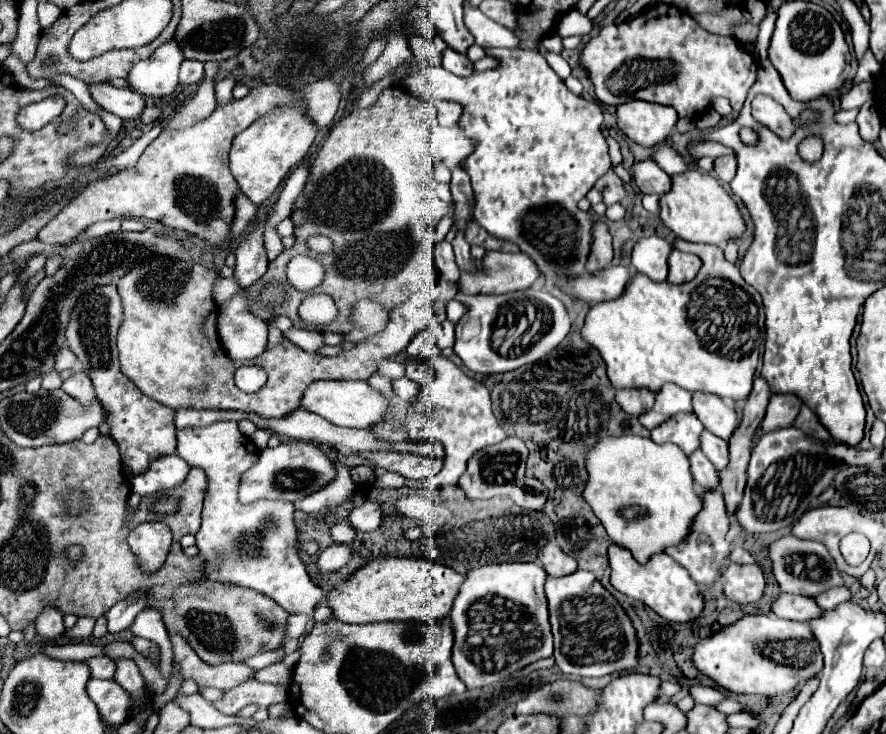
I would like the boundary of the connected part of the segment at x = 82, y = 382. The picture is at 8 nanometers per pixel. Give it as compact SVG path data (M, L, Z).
M77 370L69 380L63 382L61 386L69 396L73 396L75 400L79 400L81 406L89 406L95 398L95 392L93 392L93 384L89 380L89 376L85 376L83 370Z

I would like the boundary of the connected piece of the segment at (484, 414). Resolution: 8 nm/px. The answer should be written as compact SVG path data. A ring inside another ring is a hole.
M437 356L433 360L409 360L407 362L407 378L417 382L419 393L417 400L411 402L407 418L403 420L403 426L407 430L407 436L441 436L441 444L445 444L445 464L441 472L427 480L407 480L401 474L383 474L379 480L375 480L375 486L379 488L425 488L429 492L435 492L437 488L445 484L457 484L461 472L465 472L465 464L473 452L497 444L503 438L507 438L505 430L497 424L493 412L491 412L491 398L489 390L475 382L473 378L465 376L449 358Z

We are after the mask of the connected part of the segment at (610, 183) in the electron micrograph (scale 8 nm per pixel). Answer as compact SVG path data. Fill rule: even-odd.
M609 170L605 176L601 176L601 180L595 184L597 190L601 190L603 198L605 198L605 204L613 204L613 202L619 202L623 196L625 196L625 188L623 188L623 182L619 180L619 176Z

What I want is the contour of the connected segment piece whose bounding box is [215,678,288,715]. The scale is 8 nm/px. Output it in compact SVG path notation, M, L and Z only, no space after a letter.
M247 680L237 688L223 694L221 700L215 702L215 708L225 715L236 715L241 708L256 704L259 708L267 708L272 704L287 701L288 693L285 686L279 684L263 684L259 680Z

